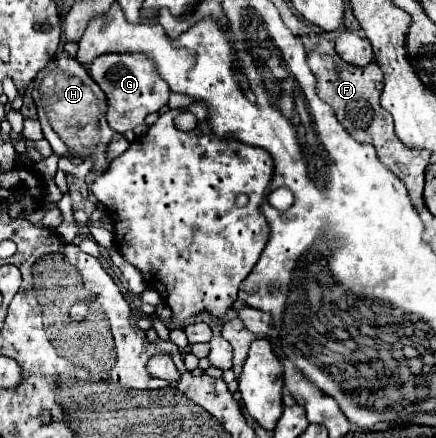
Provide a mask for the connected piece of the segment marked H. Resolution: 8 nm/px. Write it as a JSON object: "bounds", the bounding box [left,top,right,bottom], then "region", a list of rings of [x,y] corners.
{"bounds":[33,53,115,173],"region":[[[59,53],[55,61],[51,61],[39,73],[37,84],[38,87],[33,89],[33,101],[37,107],[43,135],[49,141],[53,153],[89,159],[95,173],[105,173],[111,163],[111,159],[107,157],[107,147],[115,131],[105,119],[107,99],[97,83],[89,77],[87,69],[79,61],[71,59],[67,53]]]}

